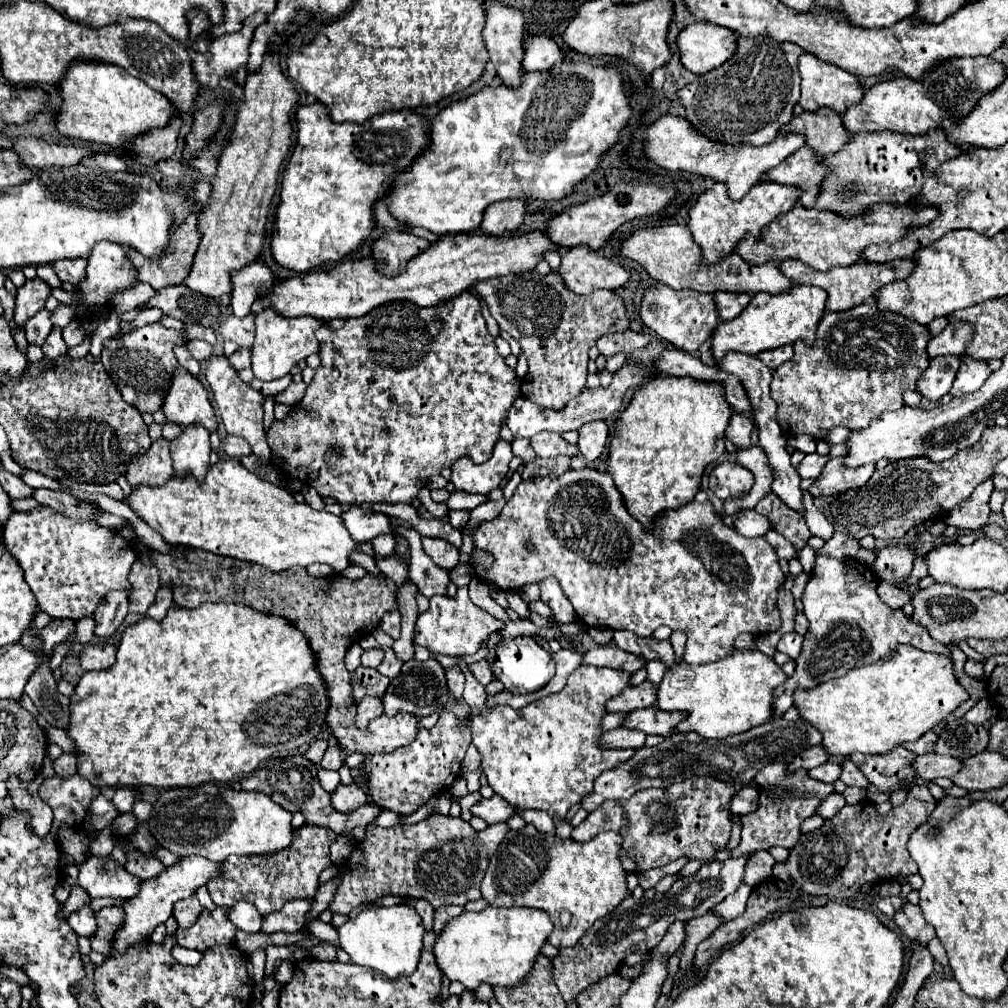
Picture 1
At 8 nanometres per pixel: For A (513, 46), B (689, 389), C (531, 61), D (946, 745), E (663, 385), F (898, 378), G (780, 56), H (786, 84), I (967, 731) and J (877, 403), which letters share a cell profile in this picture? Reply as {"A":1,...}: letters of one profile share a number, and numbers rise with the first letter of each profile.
{"A":1,"B":2,"C":3,"D":4,"E":2,"F":5,"G":6,"H":6,"I":4,"J":5}

